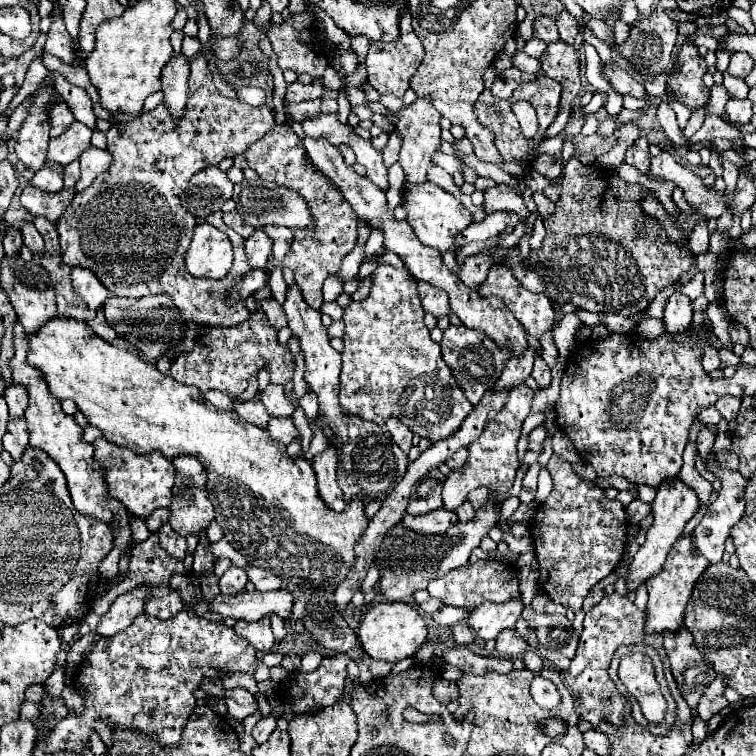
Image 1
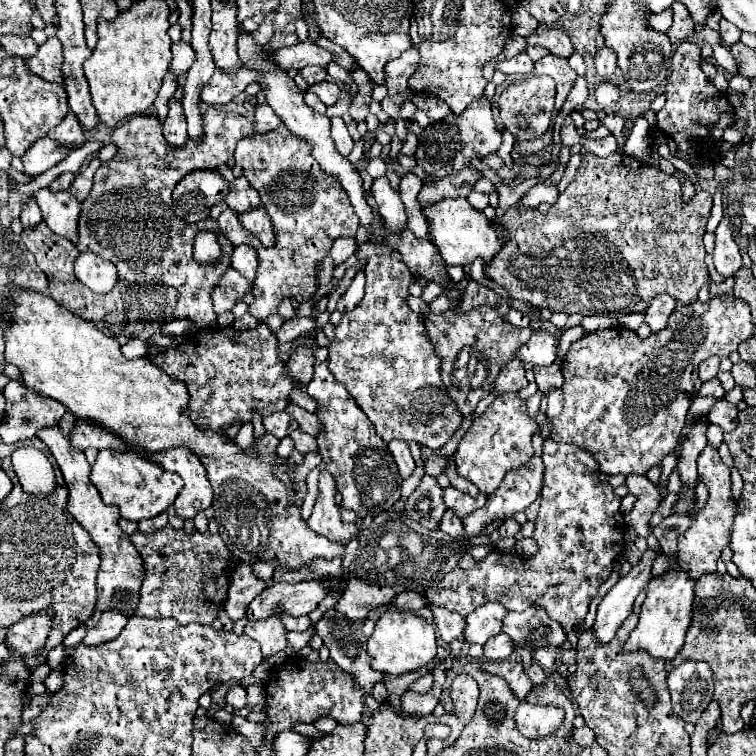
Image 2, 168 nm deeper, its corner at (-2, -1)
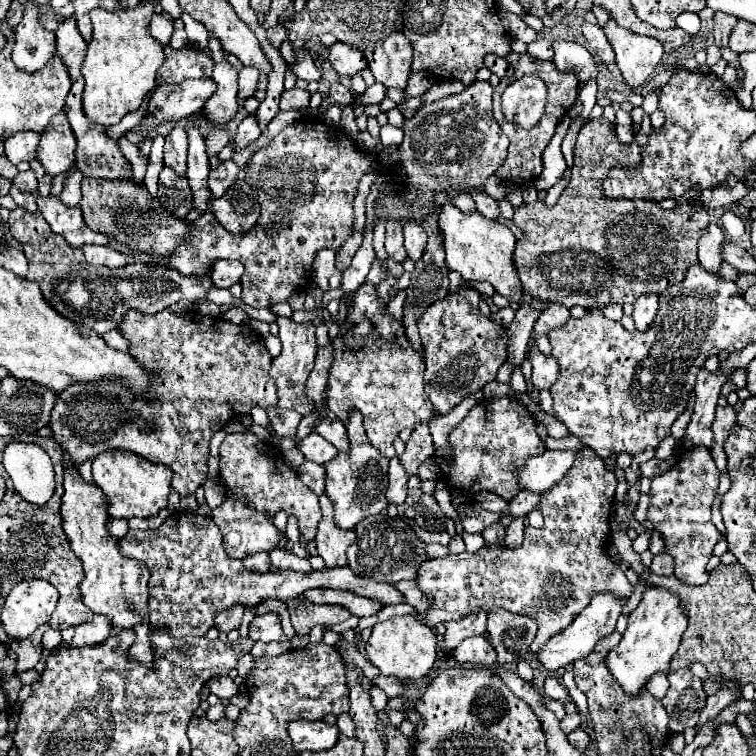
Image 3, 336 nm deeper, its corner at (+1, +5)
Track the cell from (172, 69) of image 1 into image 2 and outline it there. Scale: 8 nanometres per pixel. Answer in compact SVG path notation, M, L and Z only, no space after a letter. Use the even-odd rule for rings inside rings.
M170 99L168 103L168 117L164 123L164 137L170 143L170 147L184 147L184 143L188 141L188 133L186 133L186 119L182 113L182 103L176 103L174 99Z

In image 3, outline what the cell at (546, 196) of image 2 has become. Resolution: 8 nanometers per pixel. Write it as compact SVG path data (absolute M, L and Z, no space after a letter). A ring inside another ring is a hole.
M565 115L561 119L561 123L557 125L555 129L555 135L551 139L551 143L547 145L547 151L543 153L543 173L535 179L535 187L537 191L549 191L555 183L561 181L563 177L563 171L567 169L567 163L565 163L565 157L561 153L561 141L569 129L569 123L571 123L571 117Z

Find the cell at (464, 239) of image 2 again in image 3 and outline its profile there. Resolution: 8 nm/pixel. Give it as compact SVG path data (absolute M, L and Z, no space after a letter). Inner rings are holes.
M445 203L439 207L439 229L447 253L447 267L451 271L457 271L467 281L487 281L503 297L523 303L523 287L515 275L515 267L511 261L515 249L515 235L509 227L483 217L479 211L465 213L453 203Z

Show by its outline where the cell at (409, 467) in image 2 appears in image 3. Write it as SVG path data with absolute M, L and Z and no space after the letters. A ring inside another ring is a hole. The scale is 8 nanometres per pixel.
M393 457L389 463L389 487L385 497L389 499L389 503L397 503L401 505L407 497L407 471L403 469L399 457Z

